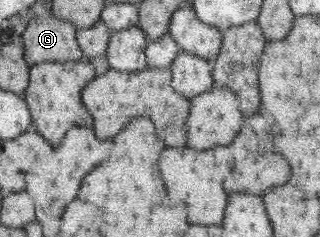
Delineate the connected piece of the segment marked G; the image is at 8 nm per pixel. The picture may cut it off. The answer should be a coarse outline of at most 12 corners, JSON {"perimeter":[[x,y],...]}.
{"perimeter":[[32,17],[23,55],[39,61],[83,60],[78,27]]}

